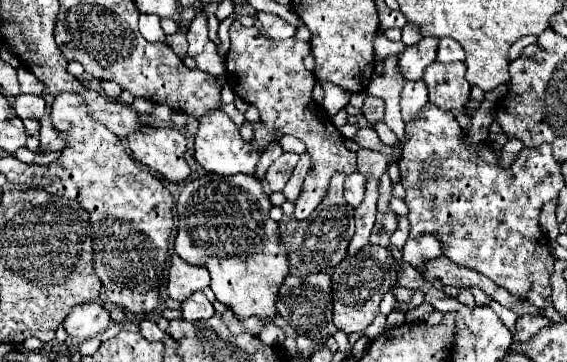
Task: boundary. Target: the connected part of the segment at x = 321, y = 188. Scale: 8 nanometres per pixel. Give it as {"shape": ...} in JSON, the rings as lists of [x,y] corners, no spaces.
{"shape":[[[237,20],[231,24],[229,36],[231,36],[231,48],[225,56],[227,82],[229,86],[233,86],[233,92],[241,100],[255,104],[259,108],[261,120],[253,124],[255,142],[259,150],[263,152],[271,140],[291,134],[305,142],[307,152],[313,158],[313,168],[303,180],[303,188],[295,202],[295,212],[293,212],[297,220],[305,220],[325,198],[333,172],[343,172],[343,174],[357,172],[357,156],[355,152],[347,150],[345,138],[333,126],[323,106],[315,104],[311,98],[311,90],[317,84],[317,78],[313,76],[313,72],[309,72],[303,66],[303,56],[311,50],[307,42],[301,42],[297,38],[275,42],[263,36],[255,26],[245,28]]]}

